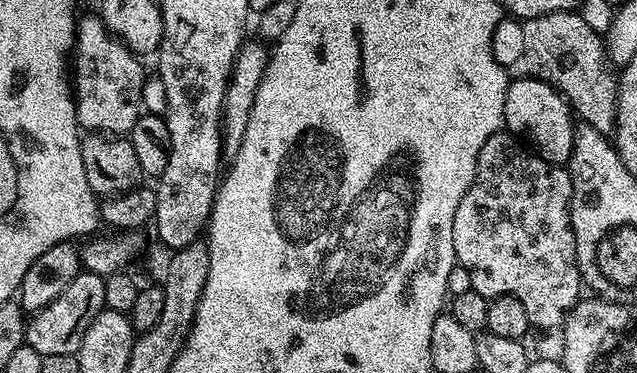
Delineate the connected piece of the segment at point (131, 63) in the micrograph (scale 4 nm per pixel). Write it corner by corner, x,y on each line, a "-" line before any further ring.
81,16
76,27
74,60
70,65
70,81
74,86
76,123
81,130
105,135
131,134
134,123
142,112
140,100
144,97
144,65
139,56
126,48
117,37
104,26
99,16

